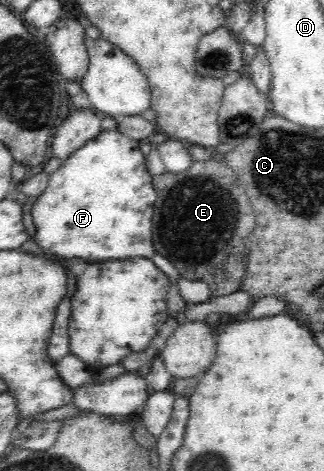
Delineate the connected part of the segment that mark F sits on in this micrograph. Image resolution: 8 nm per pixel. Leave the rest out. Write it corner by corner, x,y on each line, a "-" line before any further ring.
102,130
94,139
84,142
68,160
61,162
60,168
50,175
48,186
43,194
36,198
30,214
37,228
35,238
29,246
40,251
50,250
65,259
82,258
87,262
104,261
114,258
126,259
141,256
150,259
158,270
169,276
171,284
181,280
177,269
153,249
152,216
153,205
157,202
153,176
148,171
147,156
140,150
142,142
131,140
118,130

